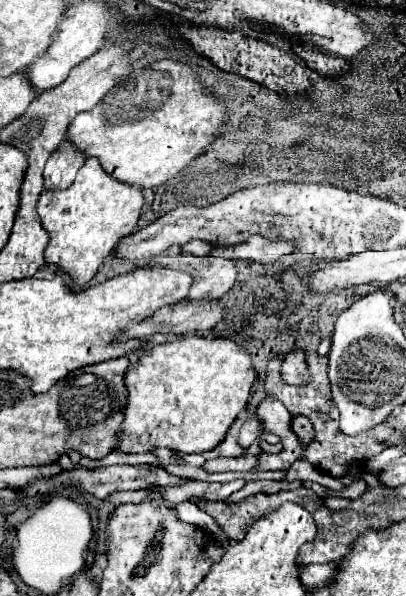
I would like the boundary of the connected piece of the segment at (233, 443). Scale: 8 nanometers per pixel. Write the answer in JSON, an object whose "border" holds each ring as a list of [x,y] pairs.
{"border":[[[226,435],[226,437],[222,439],[222,443],[216,445],[212,451],[204,453],[204,457],[206,457],[206,459],[214,459],[214,457],[240,457],[242,453],[244,453],[244,449],[242,449],[242,445],[238,443],[238,439],[232,437],[232,435]]]}

